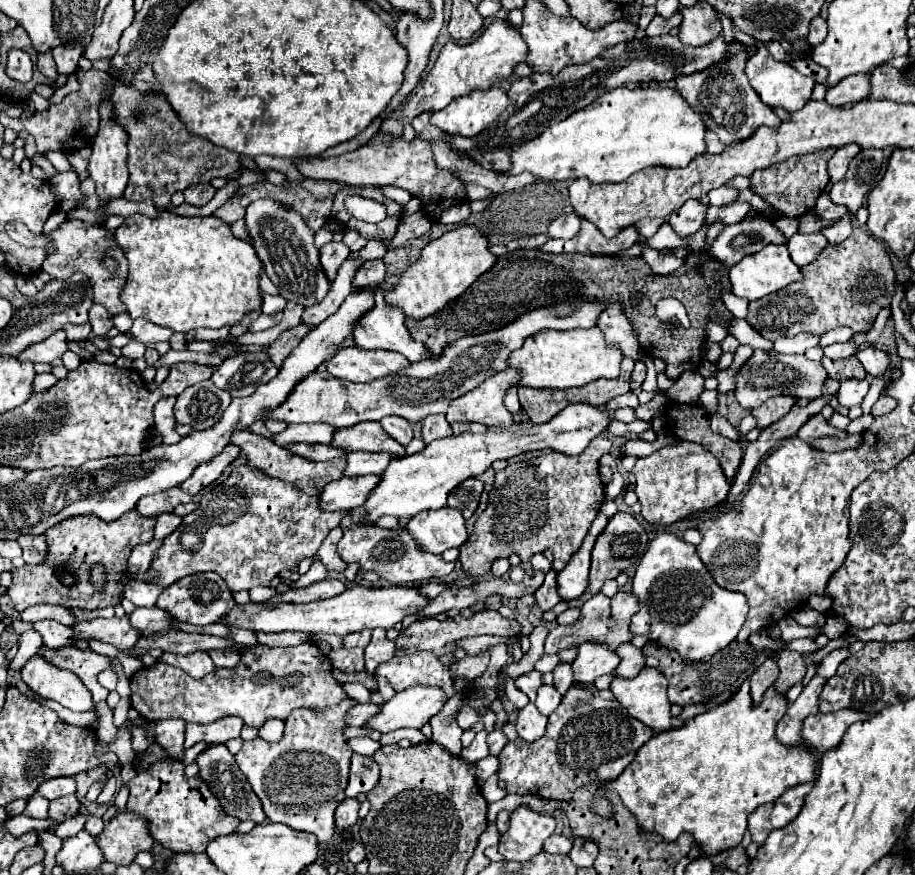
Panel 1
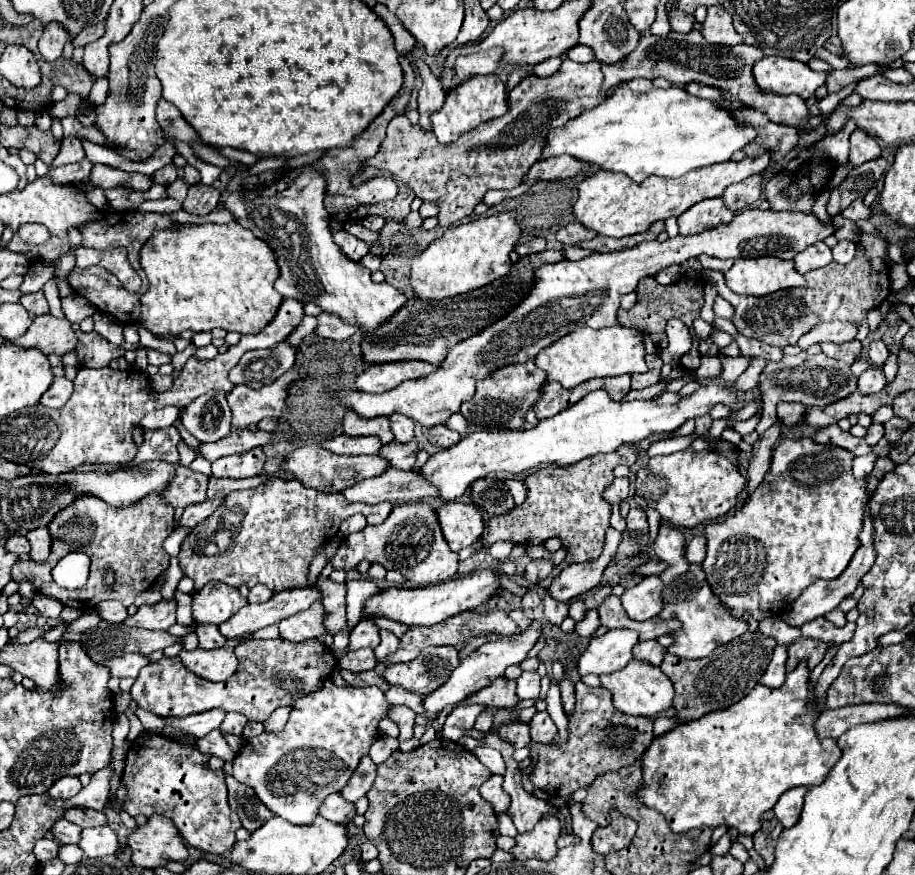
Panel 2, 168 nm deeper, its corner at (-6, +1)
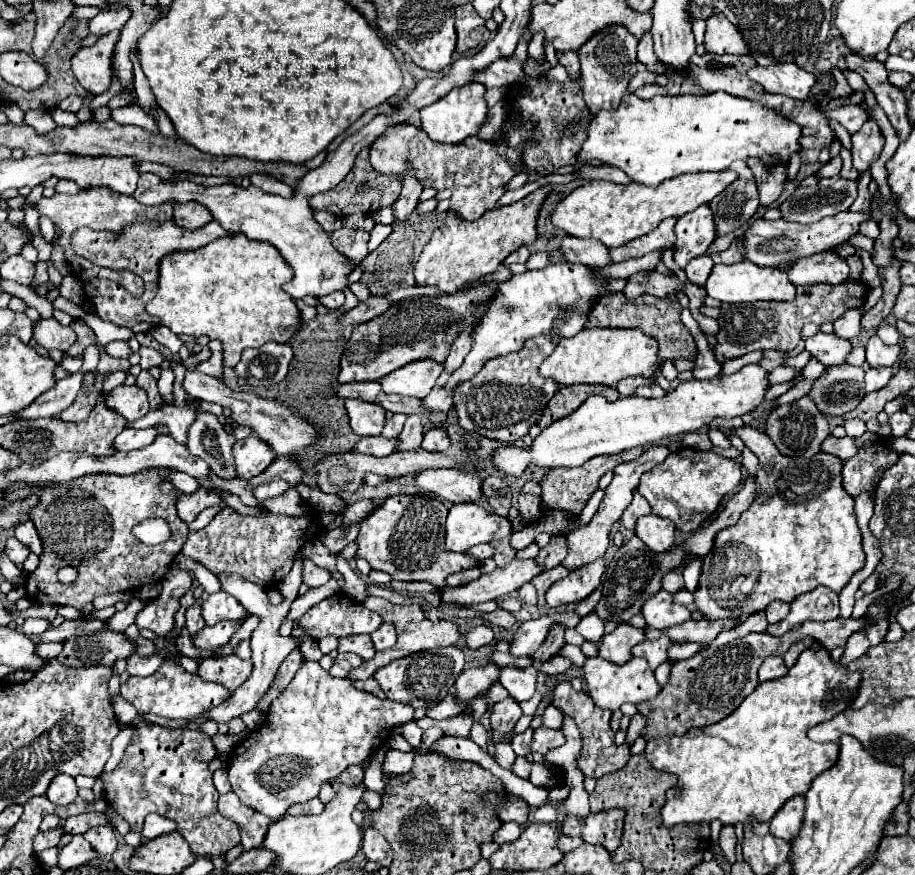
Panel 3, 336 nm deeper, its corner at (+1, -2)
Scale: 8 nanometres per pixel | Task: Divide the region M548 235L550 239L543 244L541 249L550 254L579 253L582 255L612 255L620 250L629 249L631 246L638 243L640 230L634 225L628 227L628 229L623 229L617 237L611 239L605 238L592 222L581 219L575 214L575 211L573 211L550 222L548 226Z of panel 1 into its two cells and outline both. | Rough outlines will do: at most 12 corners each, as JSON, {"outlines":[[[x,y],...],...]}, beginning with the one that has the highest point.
{"outlines":[[[575,211],[548,226],[550,239],[569,240],[579,233],[582,219]],[[582,219],[569,240],[549,239],[550,254],[612,255],[638,243],[636,225],[605,238]]]}

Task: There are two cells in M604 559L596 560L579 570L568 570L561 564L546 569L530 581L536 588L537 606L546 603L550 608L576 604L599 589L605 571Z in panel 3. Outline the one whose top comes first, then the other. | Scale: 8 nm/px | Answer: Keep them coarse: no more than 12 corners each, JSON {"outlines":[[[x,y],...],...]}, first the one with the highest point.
{"outlines":[[[599,559],[553,582],[545,595],[558,608],[599,589]],[[561,564],[546,569],[530,581],[536,588],[537,606],[546,605],[546,592],[553,582],[565,578],[572,570]]]}

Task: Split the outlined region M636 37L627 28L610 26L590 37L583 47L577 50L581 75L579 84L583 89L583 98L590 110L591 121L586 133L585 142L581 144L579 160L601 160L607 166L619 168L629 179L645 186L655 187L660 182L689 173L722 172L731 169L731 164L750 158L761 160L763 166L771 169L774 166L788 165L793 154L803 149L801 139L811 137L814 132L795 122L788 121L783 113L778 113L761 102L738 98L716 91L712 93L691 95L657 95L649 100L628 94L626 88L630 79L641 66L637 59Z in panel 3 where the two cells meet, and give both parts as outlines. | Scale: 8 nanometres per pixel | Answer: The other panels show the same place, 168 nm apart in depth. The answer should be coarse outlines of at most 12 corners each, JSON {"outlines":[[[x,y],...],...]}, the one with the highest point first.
{"outlines":[[[610,26],[577,50],[591,117],[613,111],[641,68],[636,37]],[[721,91],[627,93],[591,117],[577,159],[655,187],[813,134]]]}

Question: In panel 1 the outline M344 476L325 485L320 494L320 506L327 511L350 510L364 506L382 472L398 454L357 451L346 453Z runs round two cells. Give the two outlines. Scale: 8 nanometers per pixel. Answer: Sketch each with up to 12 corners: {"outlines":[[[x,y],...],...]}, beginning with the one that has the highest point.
{"outlines":[[[347,452],[344,476],[382,474],[399,456],[389,452]],[[379,474],[343,476],[325,485],[327,511],[364,506]]]}

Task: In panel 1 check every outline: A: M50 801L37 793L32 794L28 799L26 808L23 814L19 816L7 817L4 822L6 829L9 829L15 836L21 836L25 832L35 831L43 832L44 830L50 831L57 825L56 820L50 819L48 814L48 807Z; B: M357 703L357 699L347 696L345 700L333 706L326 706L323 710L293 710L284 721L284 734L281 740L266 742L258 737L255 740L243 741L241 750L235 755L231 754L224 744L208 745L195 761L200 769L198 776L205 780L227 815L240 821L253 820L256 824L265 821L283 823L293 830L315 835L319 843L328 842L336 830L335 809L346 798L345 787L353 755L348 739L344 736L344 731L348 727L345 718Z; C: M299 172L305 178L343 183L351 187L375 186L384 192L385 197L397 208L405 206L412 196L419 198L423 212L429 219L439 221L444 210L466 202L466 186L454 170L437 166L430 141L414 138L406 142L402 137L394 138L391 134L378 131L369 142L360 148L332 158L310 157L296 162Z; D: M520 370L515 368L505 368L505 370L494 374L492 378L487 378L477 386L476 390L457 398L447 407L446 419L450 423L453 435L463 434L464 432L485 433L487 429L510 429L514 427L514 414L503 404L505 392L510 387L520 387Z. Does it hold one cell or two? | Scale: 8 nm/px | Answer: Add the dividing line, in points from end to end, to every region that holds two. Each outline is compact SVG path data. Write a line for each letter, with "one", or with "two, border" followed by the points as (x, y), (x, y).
A: two, border (23, 813), (28, 817), (35, 817), (41, 820), (49, 819)
B: two, border (234, 755), (233, 761), (252, 791), (258, 797), (266, 820)
C: two, border (379, 188), (382, 185), (400, 187), (411, 196)
D: two, border (450, 423), (453, 421), (478, 422), (488, 428)

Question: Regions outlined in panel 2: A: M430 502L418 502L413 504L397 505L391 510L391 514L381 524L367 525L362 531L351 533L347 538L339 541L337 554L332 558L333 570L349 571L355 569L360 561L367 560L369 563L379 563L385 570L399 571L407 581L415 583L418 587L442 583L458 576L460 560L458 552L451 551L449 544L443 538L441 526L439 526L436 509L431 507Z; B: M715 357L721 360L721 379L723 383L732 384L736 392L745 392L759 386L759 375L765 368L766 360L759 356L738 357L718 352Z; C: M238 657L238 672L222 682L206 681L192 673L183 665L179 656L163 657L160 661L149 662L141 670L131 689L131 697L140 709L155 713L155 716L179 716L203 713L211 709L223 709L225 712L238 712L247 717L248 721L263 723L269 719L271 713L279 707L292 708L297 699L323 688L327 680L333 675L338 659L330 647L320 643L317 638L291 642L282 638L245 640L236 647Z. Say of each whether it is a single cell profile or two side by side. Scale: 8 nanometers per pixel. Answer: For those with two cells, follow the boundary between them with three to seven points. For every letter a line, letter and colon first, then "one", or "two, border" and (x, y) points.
A: one
B: two, border (750, 358), (740, 375), (731, 383)
C: one

